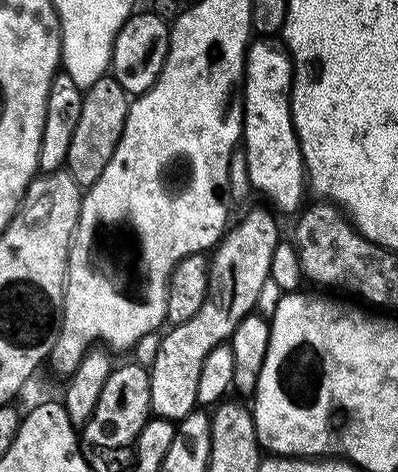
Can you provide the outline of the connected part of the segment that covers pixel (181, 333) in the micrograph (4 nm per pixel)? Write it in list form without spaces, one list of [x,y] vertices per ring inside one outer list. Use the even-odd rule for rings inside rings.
[[[256,208],[248,212],[240,221],[233,223],[221,236],[219,244],[211,253],[208,262],[208,293],[202,302],[202,310],[190,318],[190,322],[171,325],[160,337],[158,354],[154,354],[154,362],[150,365],[150,402],[153,413],[163,420],[178,422],[186,418],[197,407],[196,395],[198,394],[198,374],[202,362],[206,362],[206,354],[214,346],[228,342],[238,324],[244,318],[257,311],[256,303],[264,292],[264,287],[269,287],[271,274],[271,259],[274,255],[276,244],[282,240],[280,228],[276,220],[264,208]]]

